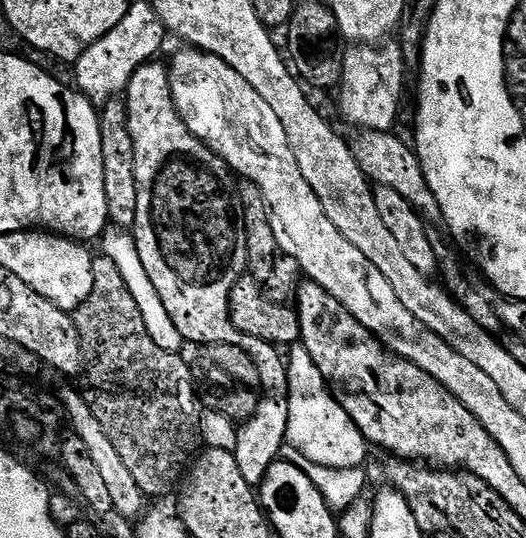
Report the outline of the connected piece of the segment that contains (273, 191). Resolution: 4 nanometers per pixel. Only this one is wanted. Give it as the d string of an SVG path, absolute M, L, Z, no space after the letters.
M197 48L182 49L186 50L168 62L172 96L182 123L198 141L208 143L215 153L225 158L235 175L243 174L262 189L267 204L274 209L279 224L295 246L294 254L303 272L310 277L307 279L313 285L324 287L351 312L357 311L358 298L370 294L366 287L366 257L328 220L316 192L312 192L308 180L304 180L304 172L300 172L300 164L296 164L292 144L288 144L288 132L284 132L284 124L280 124L268 100L215 54Z

